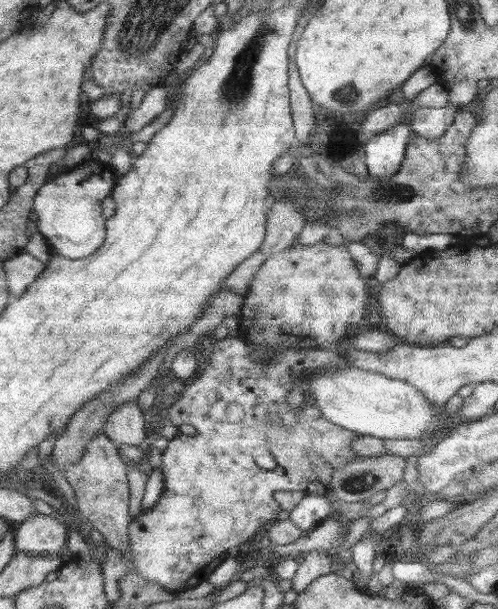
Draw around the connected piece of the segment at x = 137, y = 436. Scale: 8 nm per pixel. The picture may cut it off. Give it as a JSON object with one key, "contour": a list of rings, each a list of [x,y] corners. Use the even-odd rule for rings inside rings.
{"contour":[[[138,401],[121,403],[117,410],[107,416],[103,432],[118,445],[137,446],[145,442],[145,420]]]}

